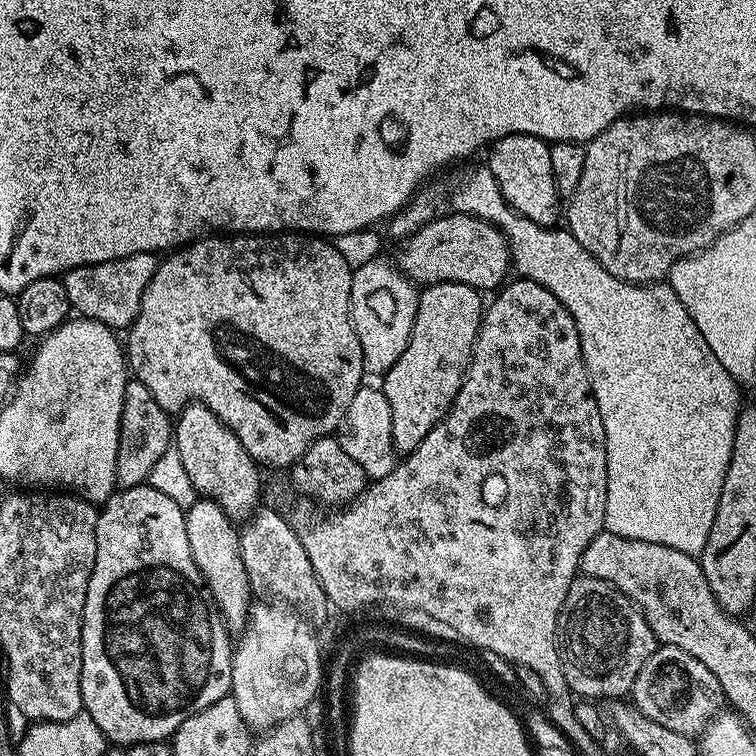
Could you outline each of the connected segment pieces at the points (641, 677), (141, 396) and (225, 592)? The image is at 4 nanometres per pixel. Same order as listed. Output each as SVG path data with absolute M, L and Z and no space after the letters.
M660 646L646 658L646 666L634 678L630 700L646 718L658 722L658 726L696 738L721 711L726 697L718 678L698 658L686 654L686 650Z
M134 378L129 379L126 386L126 394L122 402L122 422L118 434L118 462L116 463L116 487L133 488L145 483L154 470L154 465L162 454L166 454L168 448L174 444L174 420L158 402L154 402L154 394L142 386Z
M198 498L194 502L194 506L186 509L184 517L186 518L186 538L190 542L190 554L194 554L194 562L198 566L198 570L202 574L202 578L214 598L214 602L220 607L220 613L225 624L228 625L233 633L239 634L248 625L248 617L254 603L254 593L250 586L250 578L246 574L246 566L242 562L240 533L237 525L222 510L222 506L218 506L218 502L207 498Z

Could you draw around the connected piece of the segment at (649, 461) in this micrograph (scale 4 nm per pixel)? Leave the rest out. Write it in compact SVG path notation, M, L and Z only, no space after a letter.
M487 166L472 168L464 172L452 184L452 193L448 196L448 204L453 213L461 216L473 216L479 220L485 220L493 224L499 232L508 237L508 251L511 263L514 265L521 277L540 283L570 310L574 322L578 326L578 338L582 346L582 354L586 362L588 377L592 383L592 393L598 402L598 410L602 414L602 426L606 430L606 470L608 471L608 485L606 486L606 518L604 527L609 532L618 534L622 538L641 540L642 542L658 542L658 546L670 546L674 550L682 550L686 554L696 556L706 546L706 538L710 538L712 520L718 510L718 498L722 494L722 482L726 482L726 470L730 466L730 454L734 442L734 430L736 419L742 407L740 401L741 385L736 383L735 378L726 374L722 362L714 358L714 350L706 346L706 338L698 334L698 326L694 326L694 318L686 314L686 306L678 302L678 294L669 288L667 283L657 282L654 284L628 284L625 280L614 278L614 274L599 264L598 261L583 248L574 238L574 234L564 226L548 226L543 229L544 236L524 236L524 231L530 228L530 222L521 212L515 212L506 202L502 190L498 186L498 178Z

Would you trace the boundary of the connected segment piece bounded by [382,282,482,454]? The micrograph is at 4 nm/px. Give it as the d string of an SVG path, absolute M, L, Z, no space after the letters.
M429 284L419 293L419 297L410 342L406 350L402 350L402 358L398 358L398 362L394 362L390 371L382 376L382 390L386 394L386 402L390 402L390 414L394 422L394 446L400 454L413 452L418 442L422 442L422 438L426 438L426 434L430 434L430 430L434 430L436 423L450 410L464 381L468 363L472 361L472 347L480 329L482 315L481 293L465 284Z

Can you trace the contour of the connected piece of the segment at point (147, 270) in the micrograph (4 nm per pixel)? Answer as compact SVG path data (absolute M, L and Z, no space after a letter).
M139 252L101 264L83 264L63 273L66 298L70 298L72 312L86 320L97 320L113 330L131 328L142 306L142 294L150 286L158 263L157 253Z

